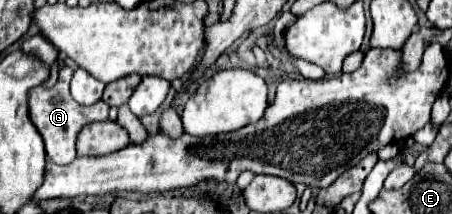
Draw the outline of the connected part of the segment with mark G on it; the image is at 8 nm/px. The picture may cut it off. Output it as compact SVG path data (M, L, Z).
M61 67L59 69L59 81L55 83L55 87L51 87L51 89L33 87L33 91L29 91L29 117L45 141L47 159L53 163L71 163L77 155L75 141L77 141L79 131L87 123L105 121L107 111L109 111L109 105L105 101L99 101L91 107L83 107L73 99L70 93L70 82L73 74L74 70L71 67Z

